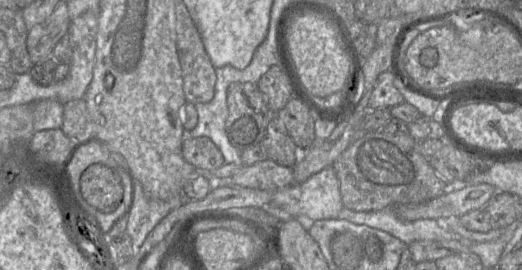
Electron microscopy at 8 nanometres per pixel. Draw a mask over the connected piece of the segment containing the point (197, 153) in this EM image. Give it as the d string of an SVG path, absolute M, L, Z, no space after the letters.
M186 135L182 142L184 159L202 172L211 172L226 164L220 149L207 137Z

